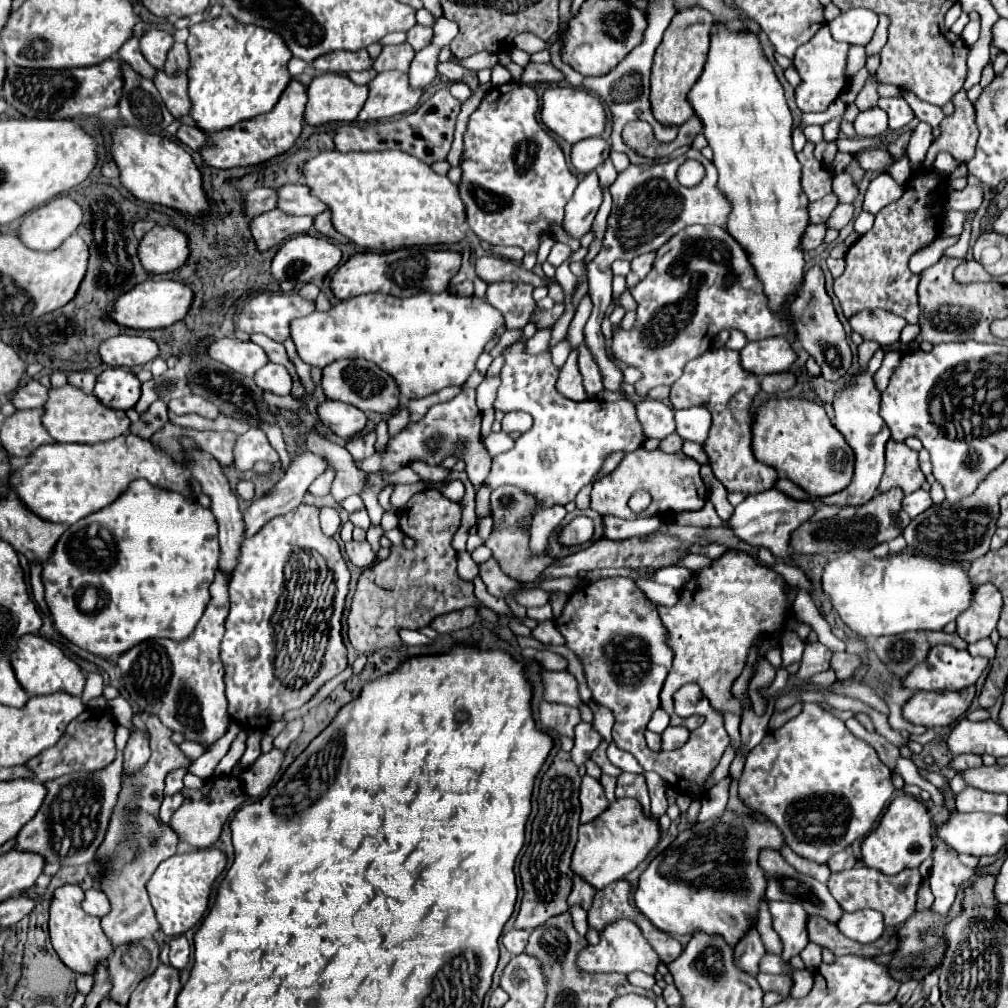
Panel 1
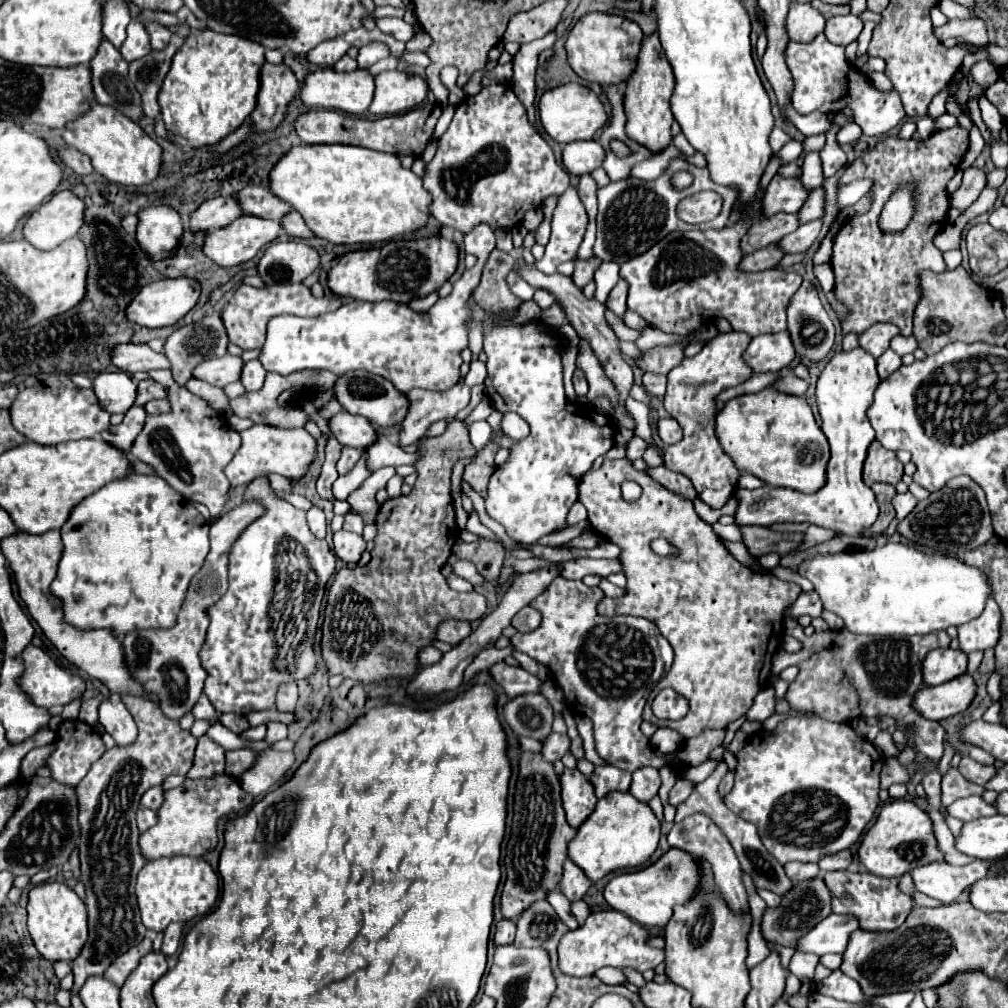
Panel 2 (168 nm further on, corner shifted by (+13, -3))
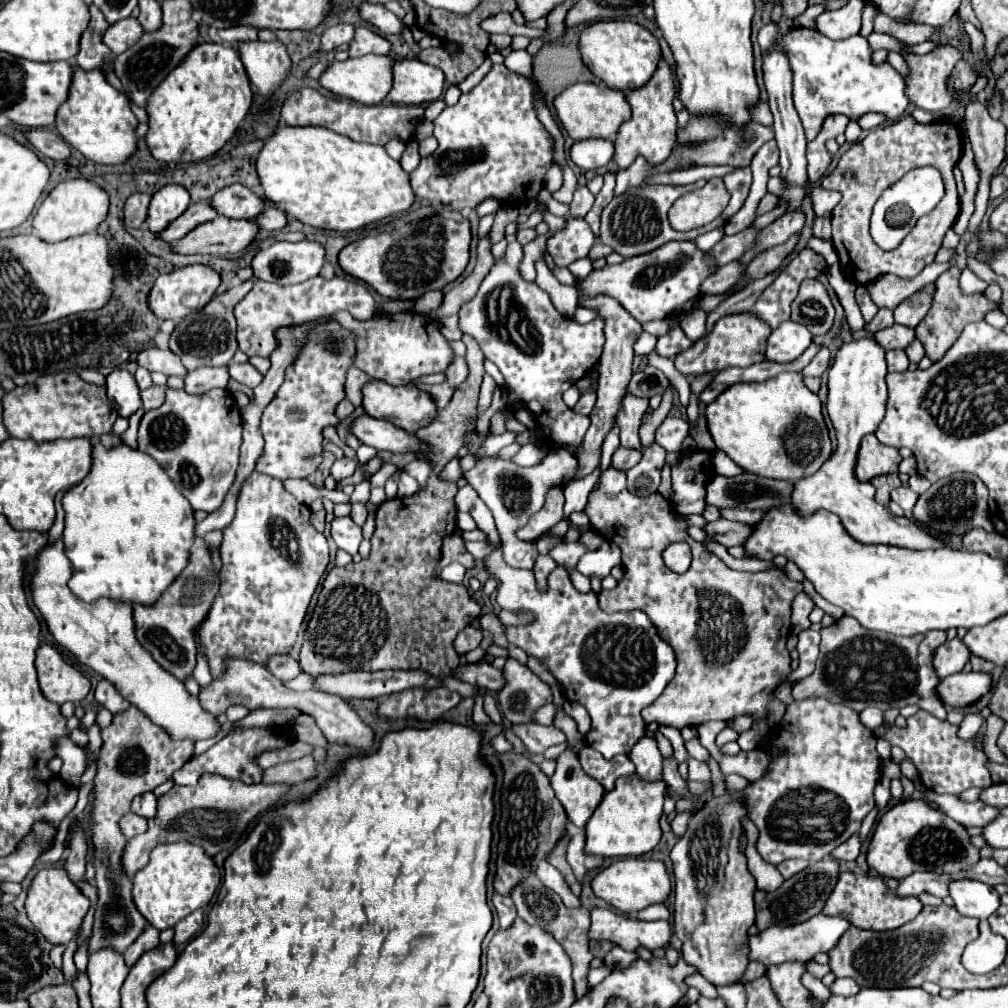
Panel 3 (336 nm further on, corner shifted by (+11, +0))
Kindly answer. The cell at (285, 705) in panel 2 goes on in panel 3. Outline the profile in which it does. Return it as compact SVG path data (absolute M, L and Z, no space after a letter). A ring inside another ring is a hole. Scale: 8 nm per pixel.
M272 655L272 657L268 659L266 669L268 669L276 679L280 679L280 681L290 681L290 679L294 679L296 675L302 673L298 661L292 659L290 655L278 655L278 657Z

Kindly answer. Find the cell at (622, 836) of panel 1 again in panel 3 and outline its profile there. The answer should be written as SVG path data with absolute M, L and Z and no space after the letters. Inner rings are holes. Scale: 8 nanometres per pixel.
M636 773L620 777L586 825L586 851L602 857L640 857L652 851L662 837L658 821L662 817L666 789L668 785L662 779L646 781Z

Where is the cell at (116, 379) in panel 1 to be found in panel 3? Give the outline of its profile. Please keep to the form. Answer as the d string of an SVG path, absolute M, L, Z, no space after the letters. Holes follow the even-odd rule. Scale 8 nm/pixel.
M112 371L106 381L108 399L112 401L114 409L118 411L118 415L130 417L142 405L136 379L128 371Z

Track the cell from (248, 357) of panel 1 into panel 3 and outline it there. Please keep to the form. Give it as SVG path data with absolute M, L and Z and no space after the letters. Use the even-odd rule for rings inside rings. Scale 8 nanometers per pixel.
M204 367L190 371L184 379L184 391L190 395L204 395L214 387L224 387L228 383L228 367Z

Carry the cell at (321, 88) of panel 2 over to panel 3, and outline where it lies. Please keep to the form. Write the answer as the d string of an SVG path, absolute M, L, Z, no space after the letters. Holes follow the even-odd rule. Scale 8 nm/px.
M364 55L360 59L346 59L346 61L334 61L326 73L320 77L320 85L336 95L348 97L352 101L364 103L364 105L376 105L384 99L364 99L364 97L386 97L392 89L392 65L394 59L390 55Z

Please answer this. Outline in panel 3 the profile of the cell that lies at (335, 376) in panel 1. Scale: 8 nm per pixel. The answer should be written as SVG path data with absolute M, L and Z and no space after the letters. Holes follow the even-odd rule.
M372 379L364 387L364 411L370 417L392 421L394 425L400 425L402 429L408 429L408 433L416 433L418 429L432 423L432 419L436 417L436 403L432 401L432 397L428 393L420 391L416 385L394 387L394 385L388 385L386 381Z

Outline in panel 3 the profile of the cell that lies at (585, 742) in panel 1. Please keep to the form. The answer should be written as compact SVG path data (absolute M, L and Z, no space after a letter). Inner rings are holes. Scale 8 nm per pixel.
M536 723L512 725L512 733L518 735L524 741L524 745L532 753L538 753L538 755L542 755L548 747L566 741L566 735L560 729L544 727L544 725L536 725Z

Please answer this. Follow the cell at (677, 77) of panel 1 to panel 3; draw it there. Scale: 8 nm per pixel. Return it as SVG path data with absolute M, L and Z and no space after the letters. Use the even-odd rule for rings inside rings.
M660 59L656 73L652 75L652 79L648 81L644 89L626 93L628 103L632 107L632 119L620 125L618 137L616 137L614 161L620 169L630 167L638 155L644 157L648 165L660 165L672 153L672 147L676 143L676 113L672 107L674 93L676 89L672 83L672 71L664 59Z

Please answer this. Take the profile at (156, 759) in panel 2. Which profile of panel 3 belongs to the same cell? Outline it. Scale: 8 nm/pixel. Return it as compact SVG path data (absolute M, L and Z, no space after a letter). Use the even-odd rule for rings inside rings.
M134 705L116 713L112 723L100 729L104 745L98 759L98 773L94 779L92 799L92 833L94 833L94 863L96 863L96 887L98 903L90 939L90 953L100 947L116 947L116 951L128 949L136 937L144 931L146 921L140 917L132 901L132 881L124 877L120 857L124 851L124 837L120 837L118 819L130 811L130 803L136 795L154 791L160 783L168 781L176 769L180 769L194 753L192 741L172 741L158 725L154 725Z

